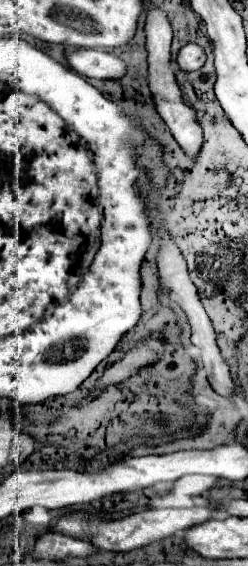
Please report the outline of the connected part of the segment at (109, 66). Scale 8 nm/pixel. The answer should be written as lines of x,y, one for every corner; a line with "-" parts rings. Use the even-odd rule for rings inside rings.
70,48
66,52
66,60
72,70
76,70
78,74
88,76
88,78
114,80
114,78
122,78
126,72
124,62
104,50

